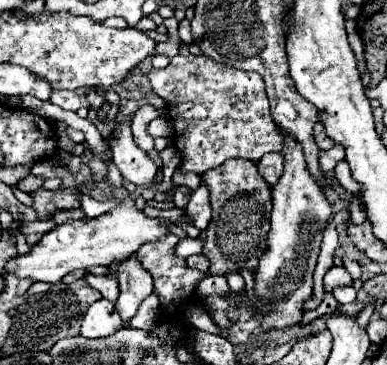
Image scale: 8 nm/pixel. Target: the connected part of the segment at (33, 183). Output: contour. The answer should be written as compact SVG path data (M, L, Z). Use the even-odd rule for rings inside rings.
M26 176L26 178L22 178L18 184L16 184L16 188L18 190L24 190L24 192L34 192L34 190L38 190L40 186L42 186L42 178L36 178L36 176Z

